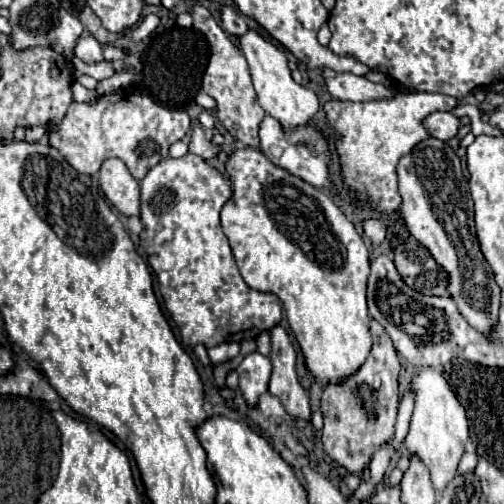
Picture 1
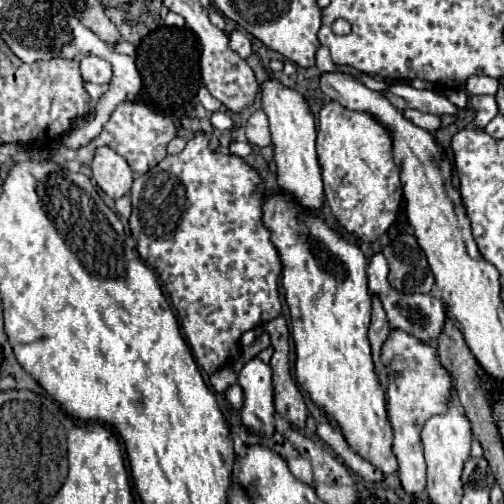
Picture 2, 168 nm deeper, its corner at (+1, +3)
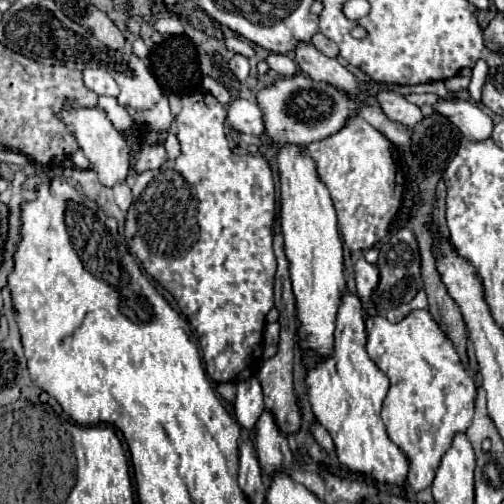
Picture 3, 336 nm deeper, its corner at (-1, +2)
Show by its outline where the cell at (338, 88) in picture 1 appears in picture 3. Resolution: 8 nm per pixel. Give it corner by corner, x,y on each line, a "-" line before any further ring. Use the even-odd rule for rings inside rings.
440,99
434,103
434,109
444,115
450,123
454,123
466,139
486,139
490,137
490,131
494,127
492,119
488,117
486,111
482,111
476,103
472,101
450,101
450,99

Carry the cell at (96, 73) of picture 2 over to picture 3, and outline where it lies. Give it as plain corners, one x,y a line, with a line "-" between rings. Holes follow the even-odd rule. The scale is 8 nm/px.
84,69
84,83
98,95
112,95
112,97
118,95
118,85
102,69

